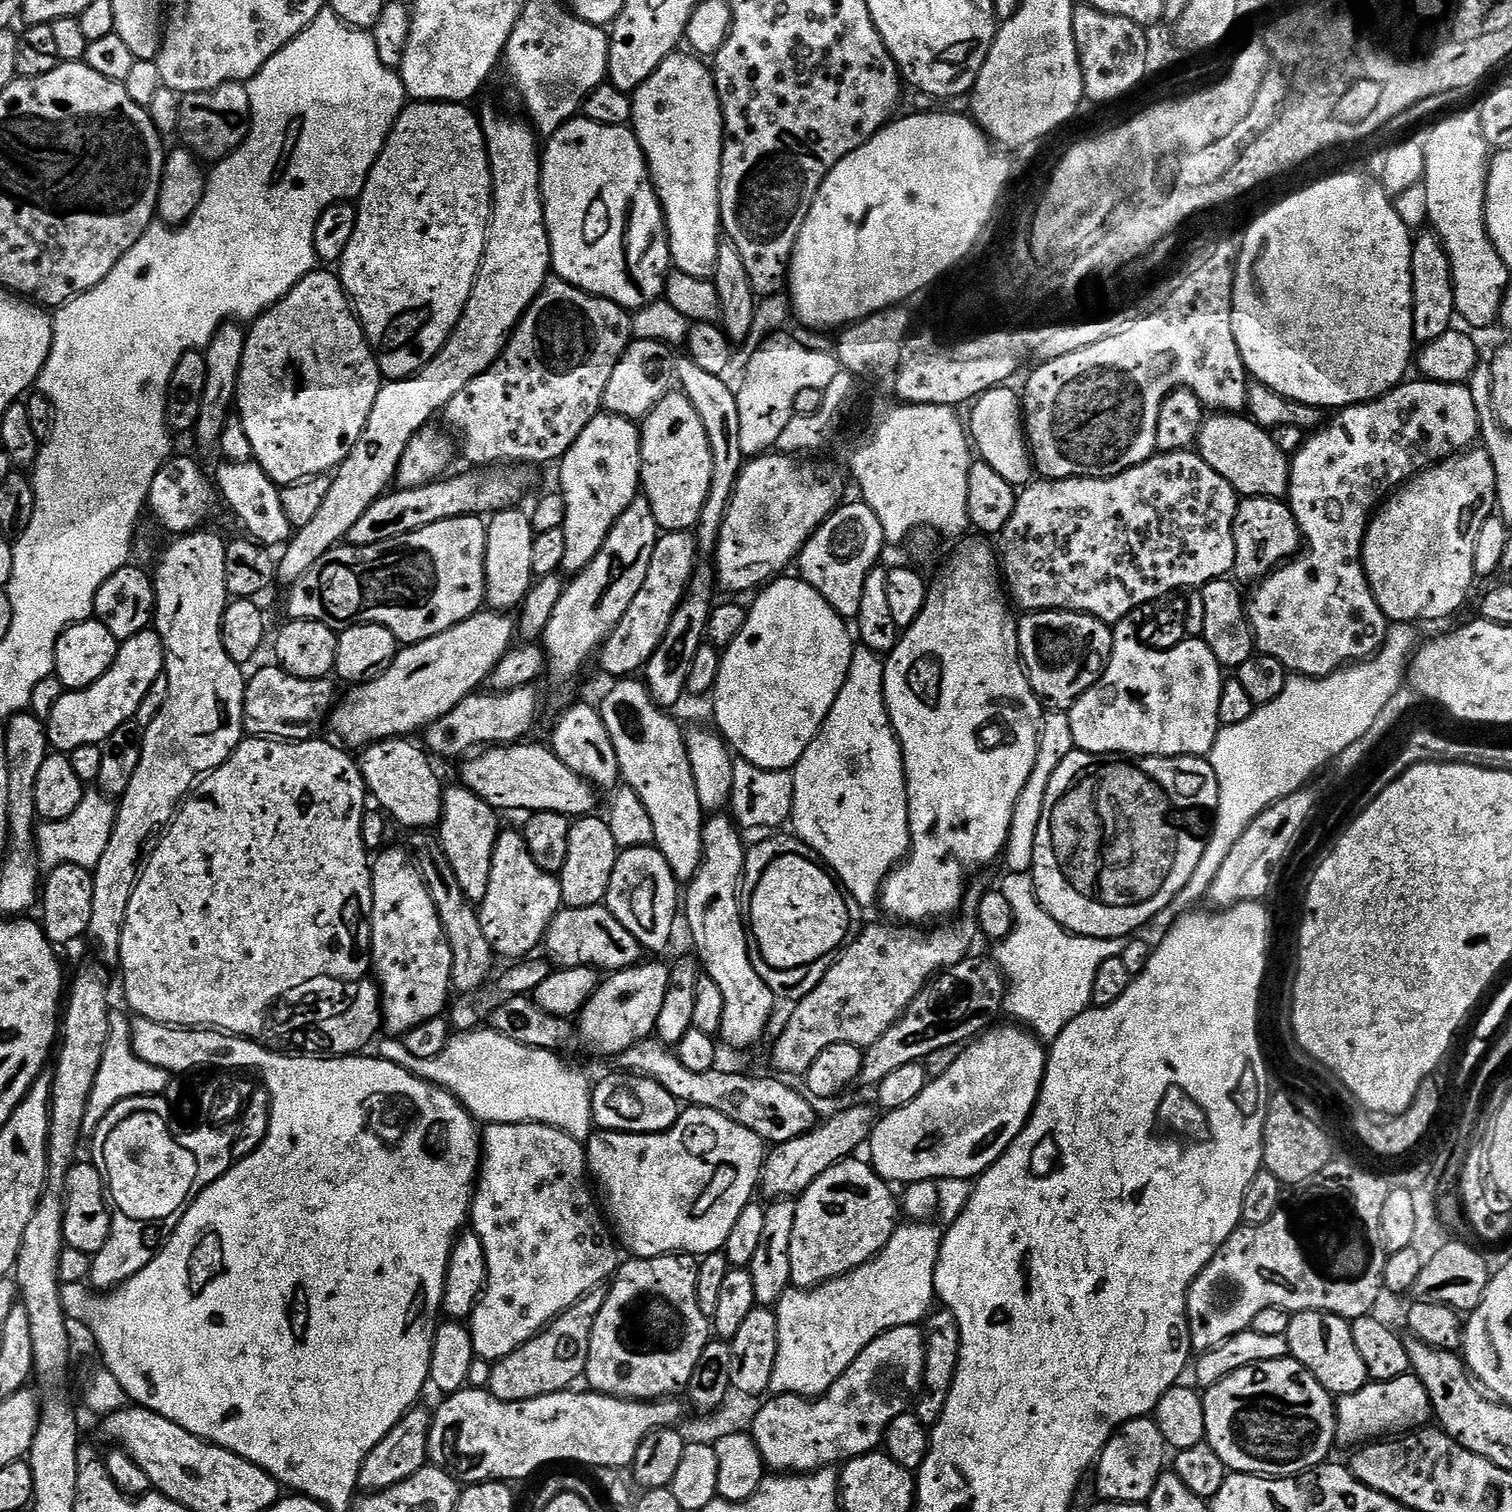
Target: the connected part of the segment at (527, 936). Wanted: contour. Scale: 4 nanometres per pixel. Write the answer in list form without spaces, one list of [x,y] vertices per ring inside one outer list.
[[[501,831],[492,855],[490,886],[478,904],[482,930],[495,955],[524,958],[535,953],[532,951],[545,943],[548,927],[563,904],[559,879],[534,862],[523,831]]]

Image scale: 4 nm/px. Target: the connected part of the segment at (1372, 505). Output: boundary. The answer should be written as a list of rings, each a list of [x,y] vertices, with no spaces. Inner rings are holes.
[[[1416,378],[1413,384],[1408,383],[1401,382],[1397,384],[1392,391],[1387,392],[1385,396],[1378,397],[1377,400],[1367,400],[1365,404],[1351,404],[1349,408],[1339,409],[1333,415],[1336,417],[1329,424],[1327,421],[1323,426],[1315,429],[1305,439],[1304,445],[1291,457],[1292,478],[1286,500],[1300,527],[1300,535],[1303,543],[1306,545],[1306,551],[1268,573],[1263,580],[1253,587],[1256,589],[1250,594],[1248,592],[1246,596],[1248,621],[1255,636],[1255,647],[1263,655],[1270,658],[1278,658],[1278,662],[1282,662],[1282,666],[1287,668],[1289,673],[1313,678],[1328,676],[1332,672],[1339,672],[1341,668],[1349,664],[1355,664],[1375,656],[1384,647],[1384,639],[1388,637],[1390,621],[1374,598],[1372,587],[1368,584],[1368,575],[1364,572],[1364,561],[1362,559],[1364,536],[1368,532],[1368,525],[1374,513],[1381,507],[1382,501],[1389,493],[1399,489],[1401,485],[1411,480],[1413,476],[1439,464],[1441,460],[1447,460],[1449,456],[1455,456],[1458,452],[1471,449],[1481,435],[1482,423],[1468,386],[1464,384],[1439,384],[1436,380],[1426,380],[1423,378]]]

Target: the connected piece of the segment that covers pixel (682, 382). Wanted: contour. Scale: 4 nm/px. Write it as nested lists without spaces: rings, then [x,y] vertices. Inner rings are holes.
[[[687,354],[676,360],[676,376],[679,391],[698,410],[698,418],[702,418],[702,426],[706,426],[706,434],[710,438],[712,457],[714,458],[714,474],[710,482],[710,490],[706,502],[702,506],[700,523],[694,529],[696,543],[701,553],[715,553],[716,539],[720,536],[720,527],[732,500],[732,492],[736,489],[736,479],[740,477],[740,469],[746,463],[746,457],[741,449],[738,424],[738,402],[736,394],[731,393],[729,387],[722,382],[720,376],[701,370],[698,362],[694,362]]]

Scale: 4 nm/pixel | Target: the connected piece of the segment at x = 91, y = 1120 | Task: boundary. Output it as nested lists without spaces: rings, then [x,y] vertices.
[[[118,1010],[112,1012],[110,1018],[110,1034],[106,1042],[106,1050],[102,1054],[102,1066],[98,1066],[98,1078],[94,1078],[94,1090],[90,1090],[90,1098],[84,1119],[84,1132],[95,1133],[99,1129],[102,1118],[118,1106],[126,1098],[135,1096],[155,1096],[167,1093],[170,1088],[170,1074],[158,1066],[150,1066],[150,1062],[142,1062],[132,1045],[132,1020],[124,1017]]]

